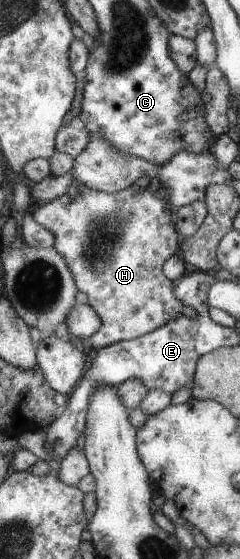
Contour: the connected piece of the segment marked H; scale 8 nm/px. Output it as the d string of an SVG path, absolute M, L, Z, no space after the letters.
M75 180L73 185L76 186L76 195L73 200L70 200L69 196L64 192L62 196L57 196L46 203L35 203L30 213L32 215L32 220L34 220L36 224L39 224L42 228L46 228L46 230L50 230L50 232L54 234L52 248L62 255L70 274L72 274L75 287L80 292L86 294L87 304L96 312L96 316L100 318L100 328L98 328L92 336L89 336L90 338L88 338L88 340L90 340L90 346L86 349L90 348L92 351L99 351L100 348L108 346L116 341L130 340L137 336L142 336L162 326L162 324L166 324L168 320L176 318L176 316L180 315L182 312L185 312L184 306L179 300L176 300L176 296L174 296L174 292L172 292L174 283L169 278L166 278L164 272L162 272L162 265L168 260L168 257L178 253L180 250L177 239L178 233L175 231L175 226L172 225L172 220L170 218L170 207L168 205L168 200L166 200L166 190L159 184L156 190L150 190L148 189L149 186L146 186L142 189L143 191L134 192L133 186L130 184L130 186L124 188L124 190L108 193L92 188L83 188L81 191L78 191L78 183Z

